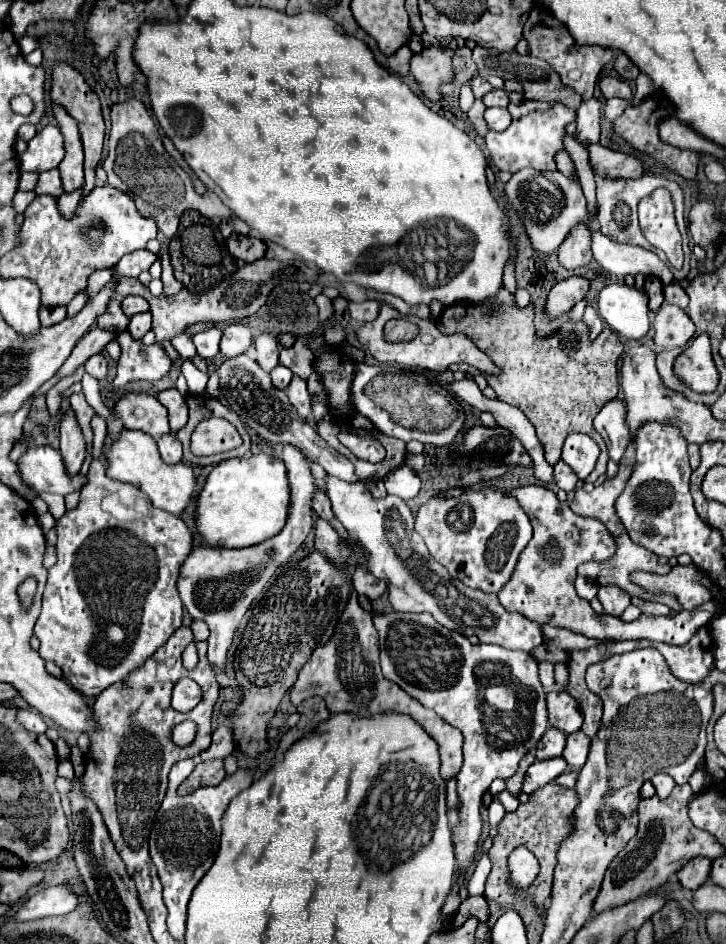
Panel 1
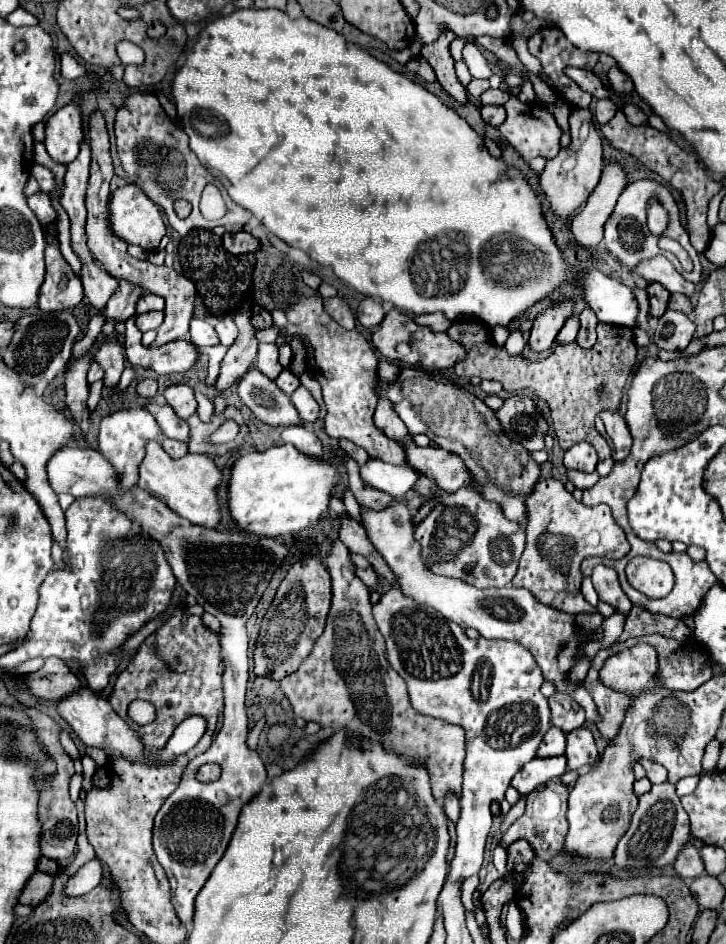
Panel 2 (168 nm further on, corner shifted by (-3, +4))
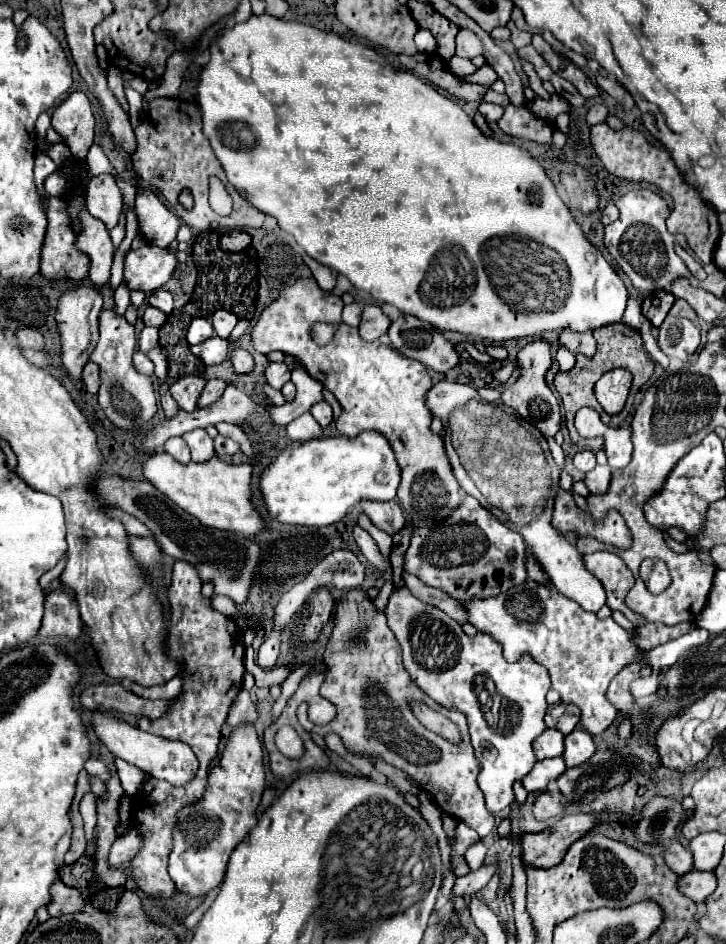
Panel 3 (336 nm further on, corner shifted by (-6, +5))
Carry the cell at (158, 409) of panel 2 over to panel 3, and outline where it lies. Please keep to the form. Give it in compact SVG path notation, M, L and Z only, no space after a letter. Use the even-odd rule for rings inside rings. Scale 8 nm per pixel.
M204 429L190 431L188 435L184 435L184 441L192 451L192 461L196 461L196 463L206 463L216 455L214 453L214 441Z

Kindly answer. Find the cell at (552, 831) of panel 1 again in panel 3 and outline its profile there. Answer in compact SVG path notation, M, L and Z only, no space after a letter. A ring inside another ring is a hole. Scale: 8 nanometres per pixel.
M544 791L544 793L540 793L536 797L532 813L534 813L534 817L538 821L542 821L542 819L550 819L550 817L560 815L564 811L564 807L566 805L562 801L562 793L560 791Z

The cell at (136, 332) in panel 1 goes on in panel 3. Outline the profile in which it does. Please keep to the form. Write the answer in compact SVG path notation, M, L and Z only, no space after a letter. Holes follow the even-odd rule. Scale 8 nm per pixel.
M148 307L146 311L144 311L144 325L152 325L152 327L160 327L160 325L164 325L164 321L166 321L166 313L164 311L160 311L160 309L156 309L156 307Z

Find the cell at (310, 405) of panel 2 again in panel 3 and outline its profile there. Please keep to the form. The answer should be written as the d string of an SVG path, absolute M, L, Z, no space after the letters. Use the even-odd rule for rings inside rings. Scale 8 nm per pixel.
M316 403L316 407L312 407L310 413L322 427L328 427L332 421L332 407L328 403Z

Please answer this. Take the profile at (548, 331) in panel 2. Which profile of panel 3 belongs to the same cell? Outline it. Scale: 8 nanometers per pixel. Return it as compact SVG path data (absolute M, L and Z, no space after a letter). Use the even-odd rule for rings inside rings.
M546 341L528 343L516 357L516 369L518 369L520 377L510 387L506 387L502 391L502 401L506 405L510 405L512 409L516 409L520 417L524 417L534 427L538 427L544 437L554 437L560 431L560 403L558 403L556 395L550 391L550 387L546 385L546 379L544 379L546 371L552 365L550 349L552 349L552 345L546 343Z

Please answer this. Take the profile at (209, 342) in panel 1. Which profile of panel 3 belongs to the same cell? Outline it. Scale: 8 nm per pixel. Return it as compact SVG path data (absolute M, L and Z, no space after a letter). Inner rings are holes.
M204 317L192 319L192 323L188 327L188 343L190 345L198 345L212 335L214 335L214 329L212 329L212 323L208 319L204 319Z

